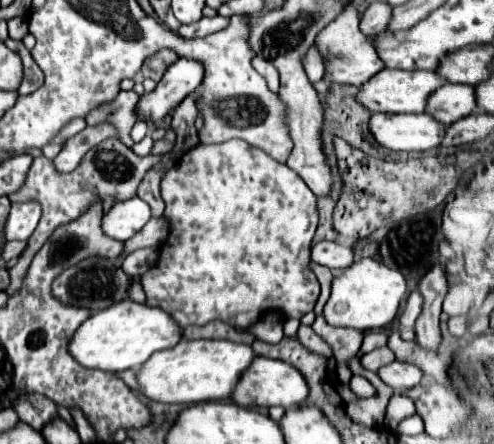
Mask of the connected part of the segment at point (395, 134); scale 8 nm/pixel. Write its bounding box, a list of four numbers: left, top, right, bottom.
[372,114,444,152]

